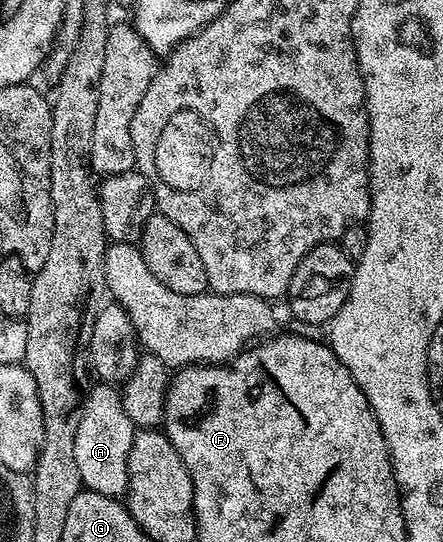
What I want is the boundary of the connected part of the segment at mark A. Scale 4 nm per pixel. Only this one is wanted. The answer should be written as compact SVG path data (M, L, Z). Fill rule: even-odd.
M105 381L98 384L98 387L90 386L83 399L79 429L75 433L75 465L79 465L79 477L88 490L121 497L126 494L129 485L129 450L133 444L135 428L127 413L123 413L120 390Z

